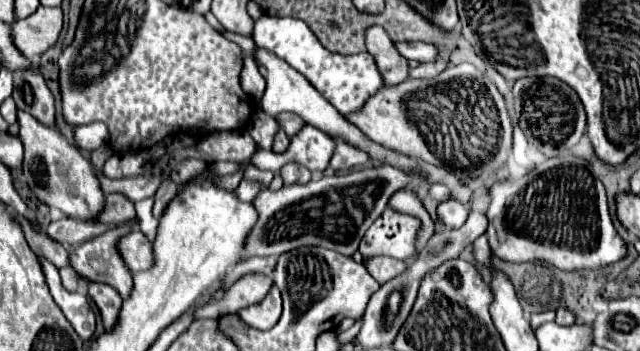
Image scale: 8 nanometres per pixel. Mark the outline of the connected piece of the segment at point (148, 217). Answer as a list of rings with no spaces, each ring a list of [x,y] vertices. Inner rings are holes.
[[[141,200],[141,202],[137,202],[137,204],[135,204],[135,208],[137,208],[137,218],[141,220],[141,230],[147,234],[147,238],[149,238],[149,240],[153,240],[153,238],[155,238],[155,230],[157,230],[159,220],[157,220],[157,218],[153,218],[153,214],[151,214],[151,212],[143,210],[143,200]]]

